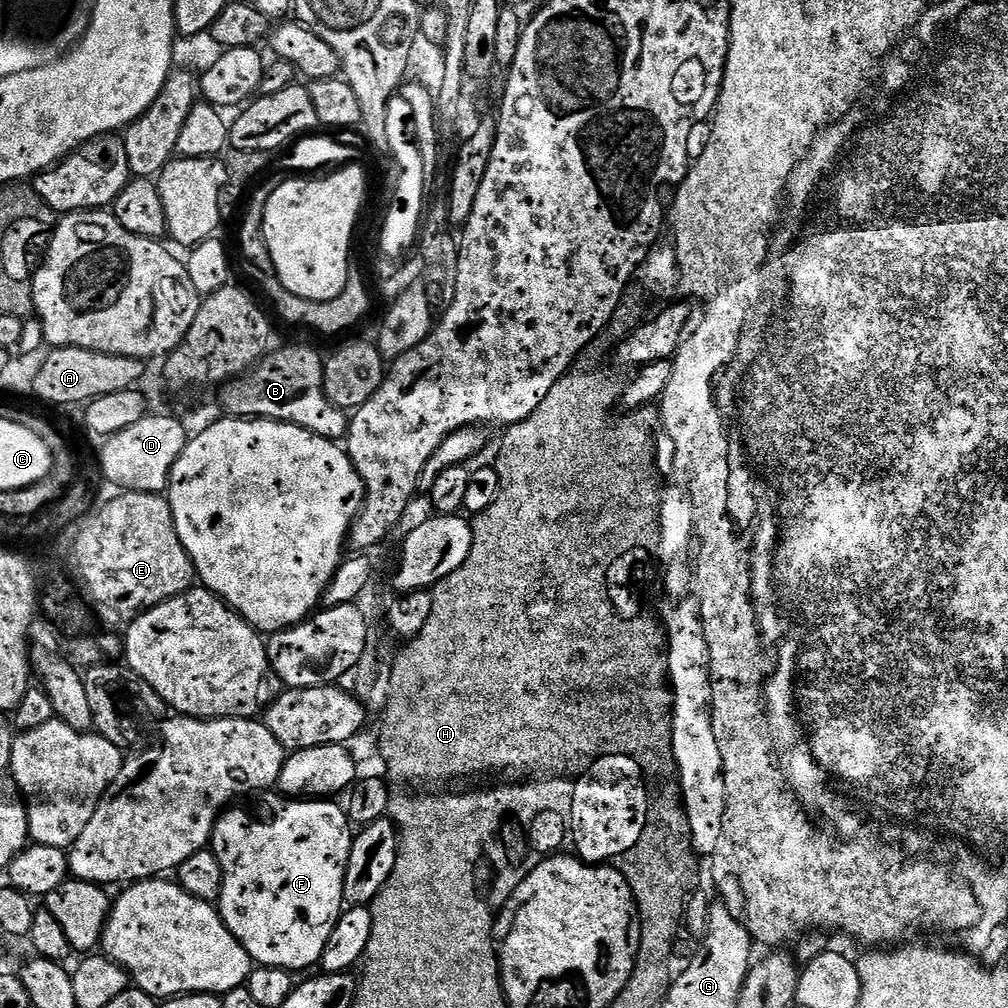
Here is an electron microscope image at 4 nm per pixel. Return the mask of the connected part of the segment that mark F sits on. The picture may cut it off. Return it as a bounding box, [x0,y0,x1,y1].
[210,798,354,970]

